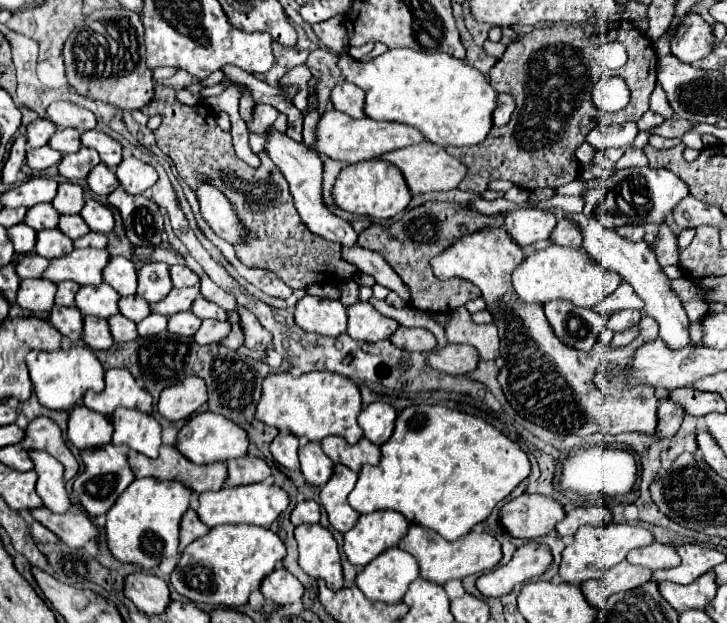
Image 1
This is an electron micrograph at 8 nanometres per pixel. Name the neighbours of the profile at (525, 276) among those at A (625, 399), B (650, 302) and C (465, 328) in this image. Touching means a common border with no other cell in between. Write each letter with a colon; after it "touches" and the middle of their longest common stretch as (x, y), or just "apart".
A: touches (515, 289)
B: touches (601, 264)
C: apart

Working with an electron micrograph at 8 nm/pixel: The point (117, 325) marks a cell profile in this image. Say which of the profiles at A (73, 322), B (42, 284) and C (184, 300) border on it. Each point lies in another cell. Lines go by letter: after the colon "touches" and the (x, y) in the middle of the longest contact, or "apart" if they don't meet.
A: apart
B: apart
C: apart

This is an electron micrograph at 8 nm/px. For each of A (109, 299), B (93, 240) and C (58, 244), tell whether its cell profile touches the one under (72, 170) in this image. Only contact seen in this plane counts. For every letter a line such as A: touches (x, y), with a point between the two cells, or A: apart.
A: apart
B: apart
C: apart

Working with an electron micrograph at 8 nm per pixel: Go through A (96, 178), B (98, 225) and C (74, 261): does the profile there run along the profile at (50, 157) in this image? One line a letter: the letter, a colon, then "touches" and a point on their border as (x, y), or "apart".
A: apart
B: apart
C: apart

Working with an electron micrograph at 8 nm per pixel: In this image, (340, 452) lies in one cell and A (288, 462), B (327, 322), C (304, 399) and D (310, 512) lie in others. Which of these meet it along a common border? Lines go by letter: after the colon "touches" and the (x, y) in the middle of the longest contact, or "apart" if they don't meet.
A: apart
B: apart
C: touches (342, 437)
D: apart

